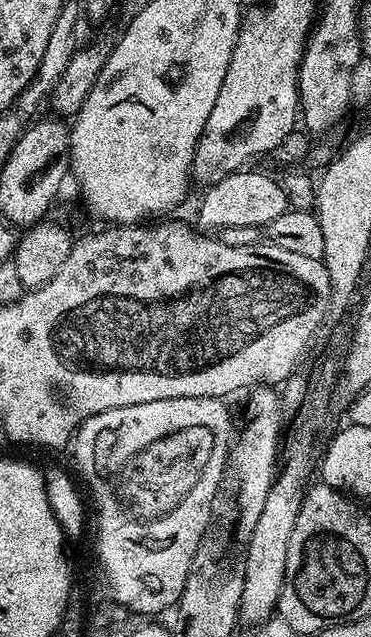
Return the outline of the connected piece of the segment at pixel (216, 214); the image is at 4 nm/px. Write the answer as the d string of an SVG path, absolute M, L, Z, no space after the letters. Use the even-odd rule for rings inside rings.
M239 169L205 190L197 218L206 226L202 226L206 231L220 232L225 228L244 226L263 228L290 209L289 198L285 195L280 181L276 177L268 178L267 175L251 169Z

